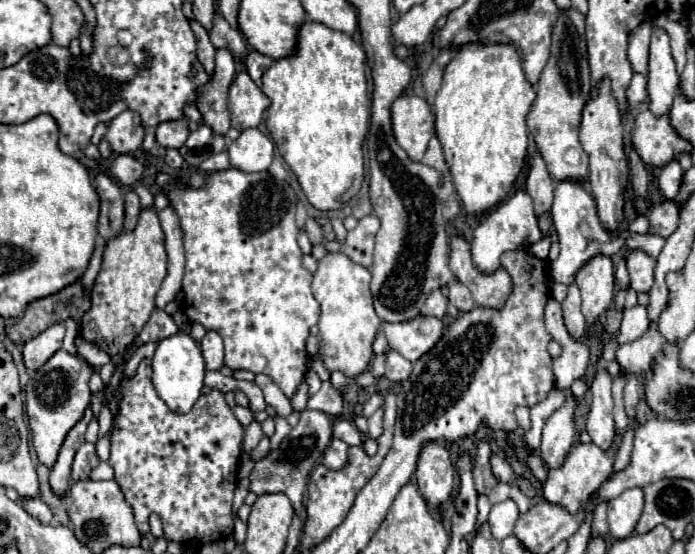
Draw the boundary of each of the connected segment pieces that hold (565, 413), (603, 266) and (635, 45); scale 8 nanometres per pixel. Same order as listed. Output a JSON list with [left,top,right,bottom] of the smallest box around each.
[[540,402,576,470],[576,256,614,328],[628,22,652,74]]

